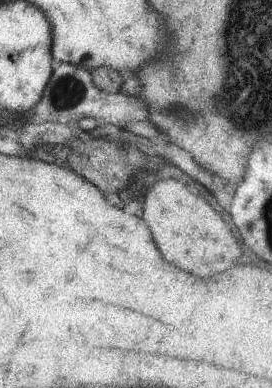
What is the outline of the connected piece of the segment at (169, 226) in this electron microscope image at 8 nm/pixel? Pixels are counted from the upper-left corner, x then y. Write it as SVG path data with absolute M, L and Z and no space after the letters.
M156 181L144 197L142 211L142 219L150 227L154 243L162 257L172 265L184 269L186 273L206 279L234 265L234 261L242 253L232 231L224 225L220 215L216 215L202 197L188 193L186 187L178 181Z

